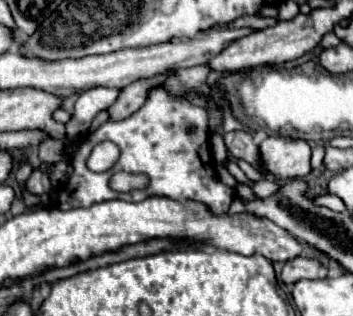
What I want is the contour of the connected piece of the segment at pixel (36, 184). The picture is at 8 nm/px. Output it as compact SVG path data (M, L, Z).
M34 170L30 174L30 178L26 180L24 184L24 190L28 194L34 194L34 196L40 196L40 194L46 194L50 190L50 180L48 180L48 174L46 172L40 172L40 170Z

